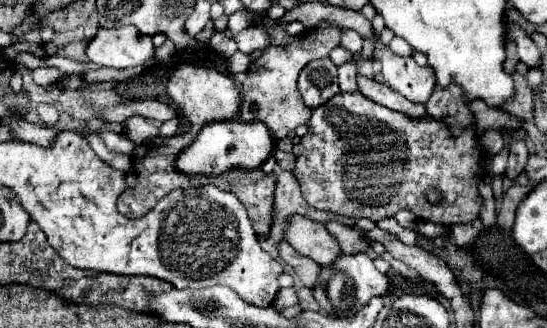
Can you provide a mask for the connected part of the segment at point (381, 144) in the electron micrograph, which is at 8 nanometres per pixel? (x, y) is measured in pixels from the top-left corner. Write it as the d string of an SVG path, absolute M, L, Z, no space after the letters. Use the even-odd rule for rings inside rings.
M339 92L325 104L317 106L307 128L309 130L301 142L293 146L297 160L293 172L303 198L313 208L347 218L369 218L373 222L395 216L399 210L411 210L421 220L447 226L463 224L479 216L481 198L477 196L477 180L473 178L471 168L481 168L483 150L475 140L475 128L453 138L449 128L439 120L433 120L431 116L425 116L423 120L407 118L401 112L365 98L361 92ZM427 188L439 188L443 200L439 204L429 204L425 198Z

